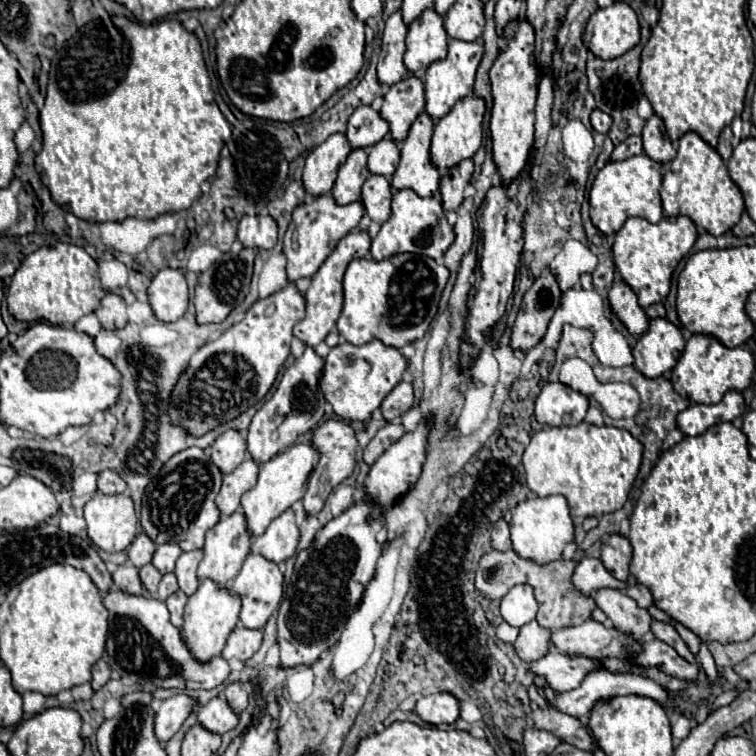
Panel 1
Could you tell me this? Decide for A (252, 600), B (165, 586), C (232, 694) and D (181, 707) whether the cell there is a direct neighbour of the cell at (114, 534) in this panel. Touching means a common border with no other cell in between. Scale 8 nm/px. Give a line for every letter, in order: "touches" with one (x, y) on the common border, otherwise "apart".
A: apart
B: apart
C: apart
D: apart

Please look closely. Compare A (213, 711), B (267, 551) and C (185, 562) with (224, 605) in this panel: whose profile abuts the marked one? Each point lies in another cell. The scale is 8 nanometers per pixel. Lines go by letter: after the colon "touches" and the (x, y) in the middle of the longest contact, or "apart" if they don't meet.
A: apart
B: apart
C: touches (196, 590)

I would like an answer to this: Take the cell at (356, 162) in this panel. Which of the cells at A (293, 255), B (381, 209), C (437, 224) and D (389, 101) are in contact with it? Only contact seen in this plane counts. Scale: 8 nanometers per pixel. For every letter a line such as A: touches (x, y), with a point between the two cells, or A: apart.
A: touches (343, 204)
B: touches (361, 187)
C: apart
D: apart

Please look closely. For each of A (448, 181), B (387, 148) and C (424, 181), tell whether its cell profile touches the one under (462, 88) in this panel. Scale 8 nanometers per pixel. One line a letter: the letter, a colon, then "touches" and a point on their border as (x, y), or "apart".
A: apart
B: apart
C: touches (429, 116)

